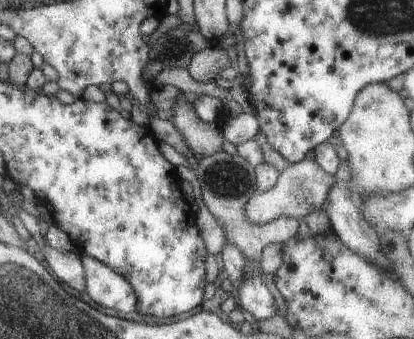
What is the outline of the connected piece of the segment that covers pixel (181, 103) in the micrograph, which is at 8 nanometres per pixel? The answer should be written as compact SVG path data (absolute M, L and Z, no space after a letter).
M180 92L172 109L172 123L182 133L193 154L207 157L223 150L225 136L218 122L205 123L198 118L195 108L186 102L184 92Z

